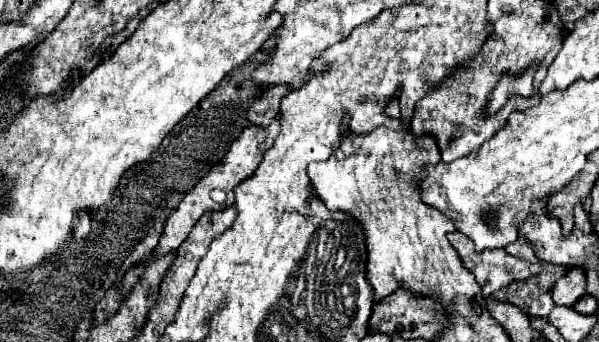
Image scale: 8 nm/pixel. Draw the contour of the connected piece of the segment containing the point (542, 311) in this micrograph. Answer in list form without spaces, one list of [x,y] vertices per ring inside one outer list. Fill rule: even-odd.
[[[545,293],[545,295],[541,295],[541,297],[537,297],[533,303],[531,303],[531,309],[529,309],[529,319],[533,319],[533,317],[547,317],[551,311],[549,309],[553,309],[555,305],[553,305],[553,301],[551,301],[551,295],[549,293]]]

